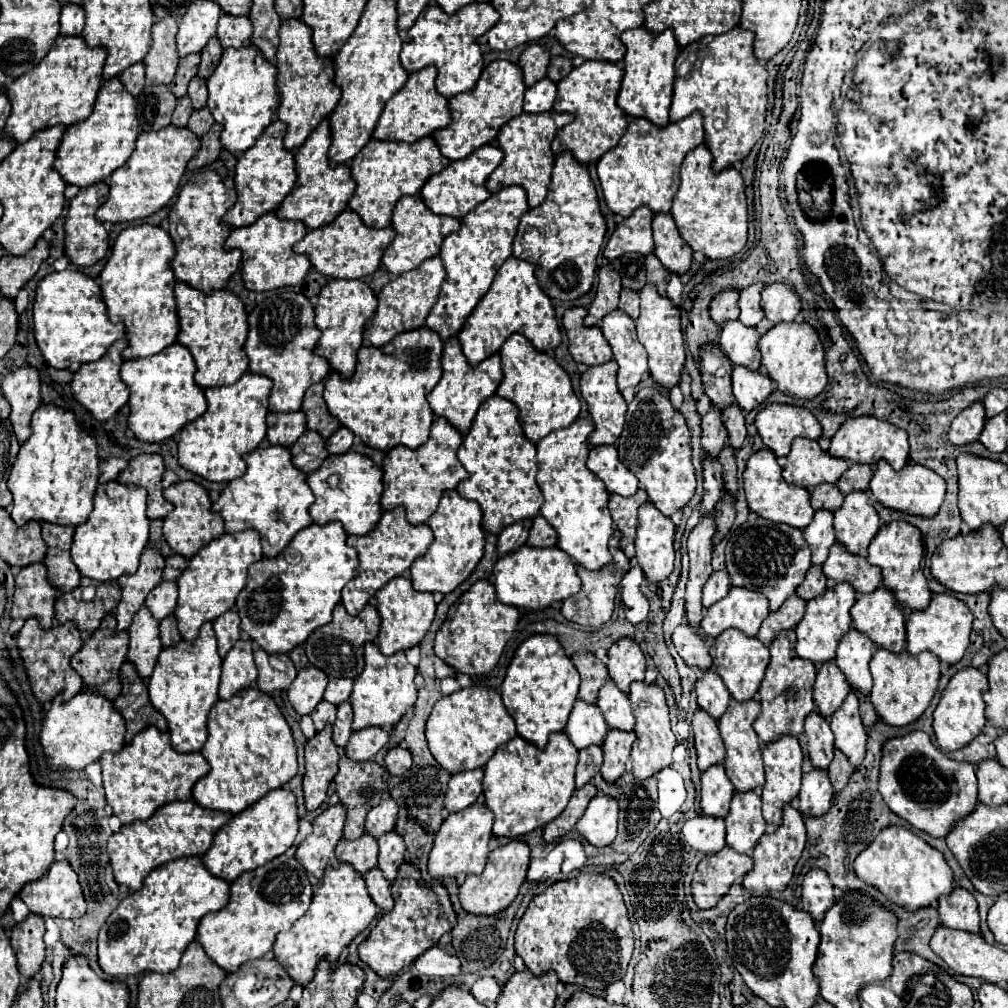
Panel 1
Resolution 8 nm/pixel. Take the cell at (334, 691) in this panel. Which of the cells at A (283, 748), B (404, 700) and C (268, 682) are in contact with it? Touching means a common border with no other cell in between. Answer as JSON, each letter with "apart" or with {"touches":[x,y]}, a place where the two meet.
{"A":"apart","B":{"touches":[351,689]},"C":"apart"}

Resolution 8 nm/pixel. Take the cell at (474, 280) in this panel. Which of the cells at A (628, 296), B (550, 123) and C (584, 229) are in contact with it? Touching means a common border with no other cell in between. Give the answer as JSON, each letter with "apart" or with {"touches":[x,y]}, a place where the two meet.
{"A":"apart","B":{"touches":[519,186]},"C":{"touches":[517,229]}}

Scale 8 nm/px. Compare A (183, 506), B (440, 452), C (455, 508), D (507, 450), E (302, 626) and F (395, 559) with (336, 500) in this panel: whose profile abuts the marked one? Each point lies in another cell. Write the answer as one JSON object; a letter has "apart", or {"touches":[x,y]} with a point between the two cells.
{"A":"apart","B":{"touches":[382,489]},"C":"apart","D":"apart","E":{"touches":[331,522]},"F":{"touches":[370,530]}}

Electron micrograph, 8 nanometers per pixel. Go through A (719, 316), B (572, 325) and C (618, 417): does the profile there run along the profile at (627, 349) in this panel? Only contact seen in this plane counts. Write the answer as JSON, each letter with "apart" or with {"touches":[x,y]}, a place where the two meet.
{"A":"apart","B":{"touches":[606,341]},"C":{"touches":[616,374]}}

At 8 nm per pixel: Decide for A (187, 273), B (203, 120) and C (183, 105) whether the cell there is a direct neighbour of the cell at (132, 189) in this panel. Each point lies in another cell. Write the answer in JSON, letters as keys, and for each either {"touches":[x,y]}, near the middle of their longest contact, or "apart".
{"A":{"touches":[176,196]},"B":{"touches":[193,132]},"C":{"touches":[178,125]}}

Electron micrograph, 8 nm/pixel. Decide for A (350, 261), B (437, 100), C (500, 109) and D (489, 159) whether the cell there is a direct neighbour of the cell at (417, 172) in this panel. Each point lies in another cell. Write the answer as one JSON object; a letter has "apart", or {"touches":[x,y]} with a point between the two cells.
{"A":{"touches":[365,223]},"B":{"touches":[401,140]},"C":{"touches":[439,148]},"D":{"touches":[432,175]}}

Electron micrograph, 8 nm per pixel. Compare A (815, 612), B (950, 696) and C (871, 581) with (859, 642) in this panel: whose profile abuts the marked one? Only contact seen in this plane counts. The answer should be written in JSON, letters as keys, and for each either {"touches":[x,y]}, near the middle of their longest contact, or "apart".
{"A":{"touches":[839,642]},"B":"apart","C":"apart"}

